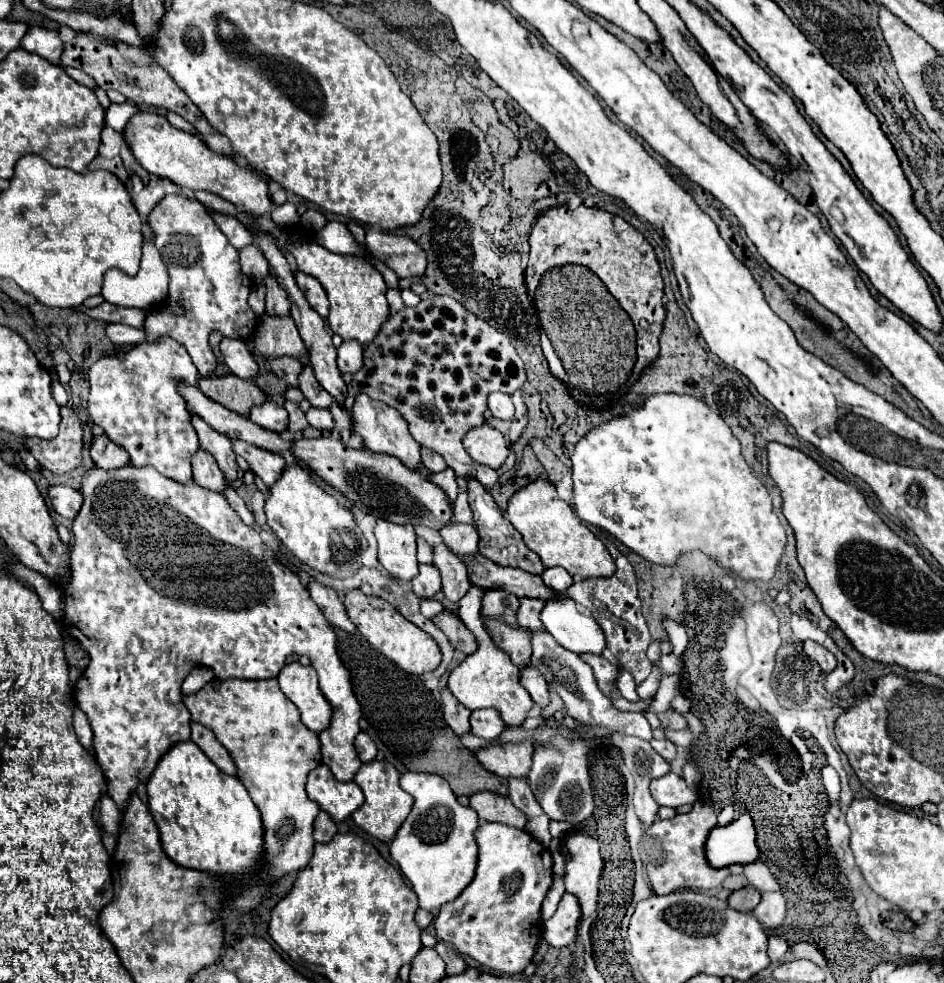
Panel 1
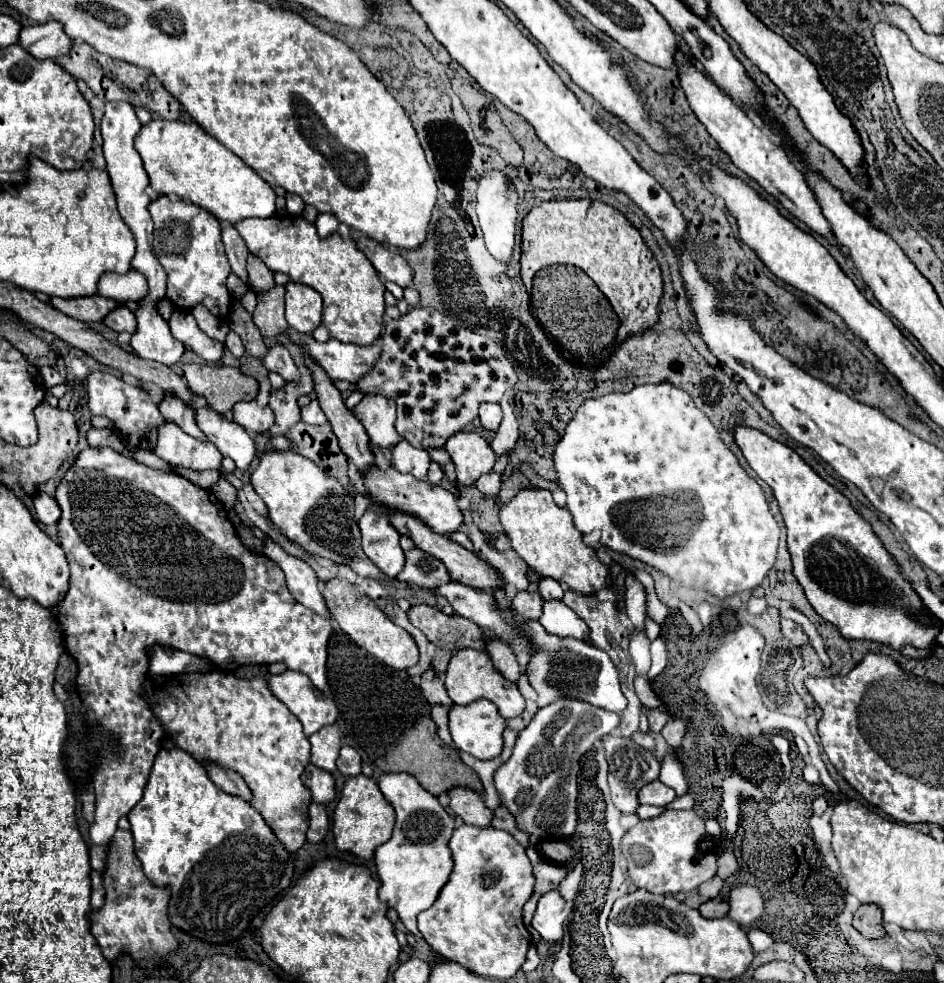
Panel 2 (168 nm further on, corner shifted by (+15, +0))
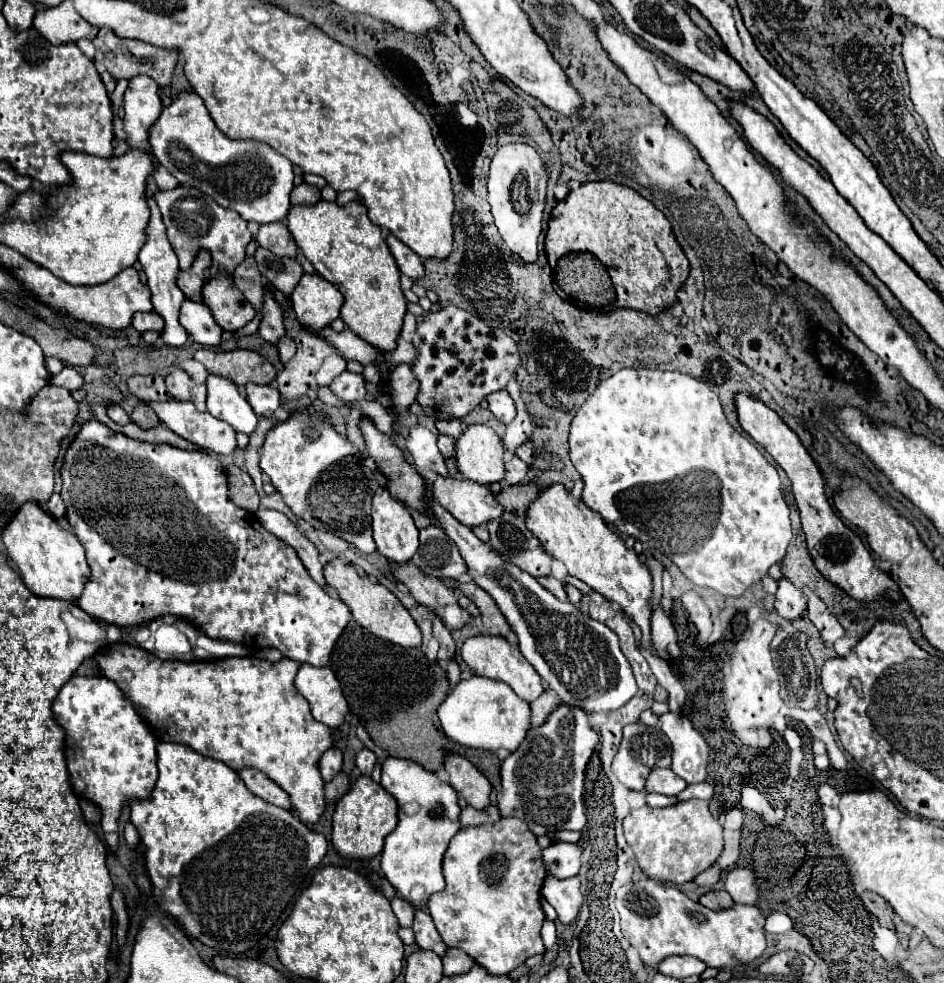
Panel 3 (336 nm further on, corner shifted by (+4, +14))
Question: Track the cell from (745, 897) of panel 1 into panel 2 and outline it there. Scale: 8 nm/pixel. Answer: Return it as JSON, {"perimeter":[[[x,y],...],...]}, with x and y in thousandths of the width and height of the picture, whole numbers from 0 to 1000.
{"perimeter":[[[754,914],[746,918],[739,926],[746,934],[767,934],[771,930],[771,918],[765,914]]]}

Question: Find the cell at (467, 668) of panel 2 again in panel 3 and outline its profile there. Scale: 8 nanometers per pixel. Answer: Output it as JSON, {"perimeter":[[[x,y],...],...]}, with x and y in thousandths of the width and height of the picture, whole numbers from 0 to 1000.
{"perimeter":[[[529,647],[495,649],[488,657],[488,669],[505,688],[514,688],[514,690],[522,690],[522,692],[531,692],[531,694],[539,696],[546,702],[546,706],[550,710],[554,710],[556,714],[565,714],[567,710],[571,710],[575,706],[575,696],[573,696],[569,682],[554,669],[550,659],[541,657],[535,649],[529,649]]]}

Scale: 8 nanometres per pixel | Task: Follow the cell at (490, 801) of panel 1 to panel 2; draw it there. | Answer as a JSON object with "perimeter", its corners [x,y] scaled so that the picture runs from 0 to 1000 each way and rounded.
{"perimeter":[[[483,800],[475,804],[477,810],[477,822],[483,826],[483,830],[487,830],[494,838],[500,840],[517,840],[521,834],[521,824],[513,820],[513,814],[508,812],[508,808],[504,808],[498,802],[492,800]]]}

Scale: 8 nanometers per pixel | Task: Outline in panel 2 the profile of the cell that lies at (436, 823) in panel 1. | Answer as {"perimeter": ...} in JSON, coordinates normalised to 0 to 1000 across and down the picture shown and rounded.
{"perimeter":[[[405,787],[400,802],[419,826],[415,852],[398,863],[396,877],[403,895],[400,911],[424,932],[434,950],[445,954],[441,932],[456,924],[479,887],[479,871],[475,855],[481,846],[481,832],[466,820],[464,812],[451,806],[434,787]]]}

